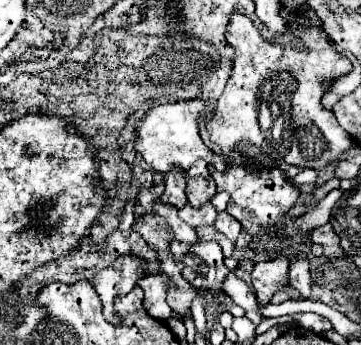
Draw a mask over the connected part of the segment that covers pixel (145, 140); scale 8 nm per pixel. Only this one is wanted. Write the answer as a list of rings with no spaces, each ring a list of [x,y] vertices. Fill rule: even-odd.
[[[186,99],[176,103],[166,103],[152,107],[142,121],[136,125],[136,145],[134,149],[144,157],[148,165],[152,165],[158,173],[168,173],[172,165],[180,165],[188,177],[210,177],[208,163],[214,155],[198,133],[198,117],[206,111],[206,105],[200,99]]]

